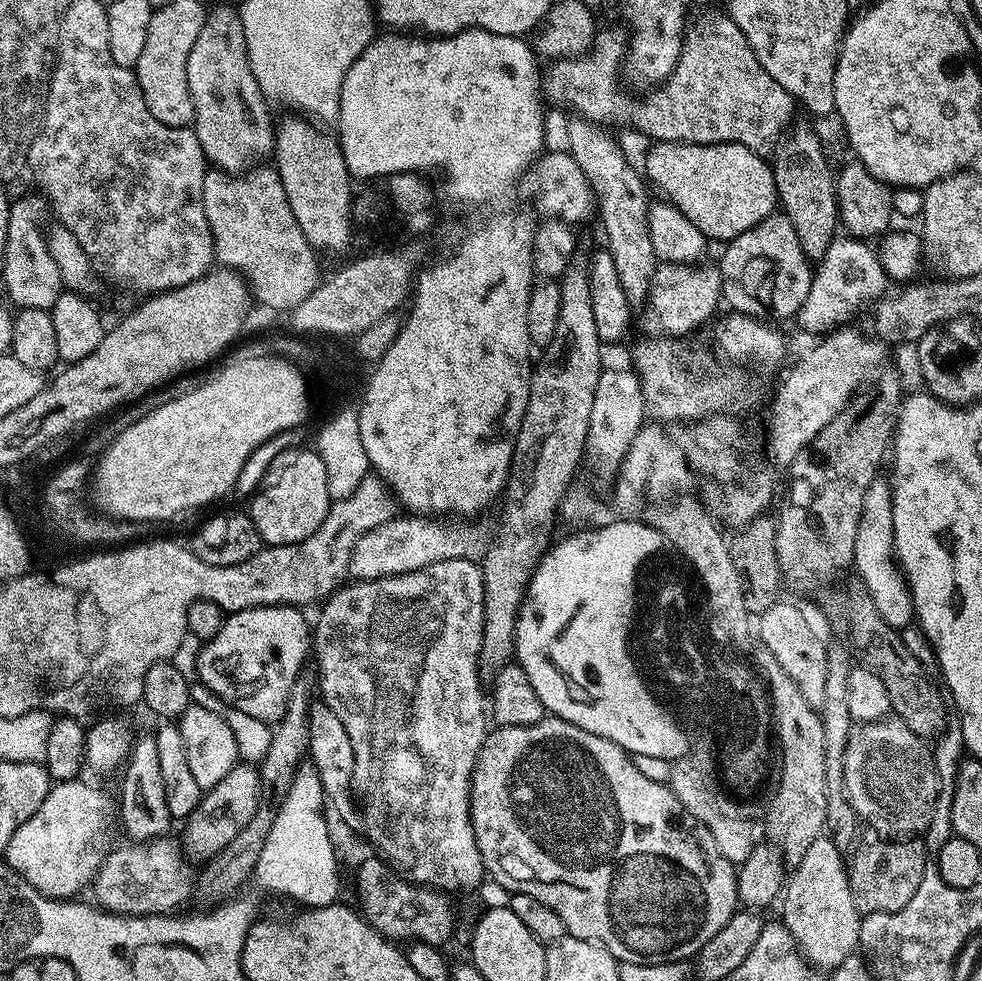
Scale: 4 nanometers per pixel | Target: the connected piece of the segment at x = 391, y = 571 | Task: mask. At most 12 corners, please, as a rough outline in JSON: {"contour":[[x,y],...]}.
{"contour":[[397,515],[362,536],[353,581],[479,561],[482,525]]}

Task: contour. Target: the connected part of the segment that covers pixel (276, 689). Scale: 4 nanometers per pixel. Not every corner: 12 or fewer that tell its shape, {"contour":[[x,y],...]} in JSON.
{"contour":[[278,604],[231,613],[199,683],[279,720],[310,656],[310,620]]}

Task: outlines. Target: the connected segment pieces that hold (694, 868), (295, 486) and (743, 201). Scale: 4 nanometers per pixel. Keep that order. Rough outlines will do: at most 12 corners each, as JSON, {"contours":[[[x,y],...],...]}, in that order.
{"contours":[[[551,714],[472,767],[485,873],[620,964],[688,962],[737,865]],[[298,453],[253,498],[265,545],[297,544],[332,501],[326,465]],[[662,140],[642,172],[709,241],[778,208],[745,144]]]}

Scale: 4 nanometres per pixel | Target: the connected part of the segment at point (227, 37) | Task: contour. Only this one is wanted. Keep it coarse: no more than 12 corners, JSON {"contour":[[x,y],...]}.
{"contour":[[207,13],[186,78],[204,159],[222,172],[274,152],[269,101],[240,13]]}

